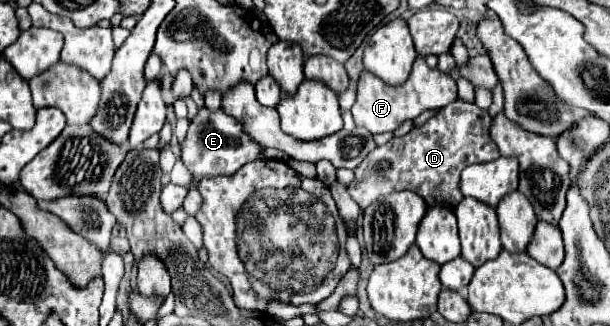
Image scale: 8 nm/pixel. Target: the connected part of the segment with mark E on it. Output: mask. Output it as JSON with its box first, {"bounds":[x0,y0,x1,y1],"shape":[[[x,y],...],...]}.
{"bounds":[179,106,265,186],"shape":[[[207,106],[199,108],[195,118],[189,120],[189,130],[185,140],[179,144],[179,150],[185,168],[191,170],[193,186],[197,186],[199,180],[203,180],[203,176],[231,176],[241,166],[265,158],[261,156],[265,148],[261,148],[261,144],[253,144],[253,140],[249,140],[249,136],[241,132],[241,124],[237,124],[233,116],[229,116],[223,108],[213,112]]]}

